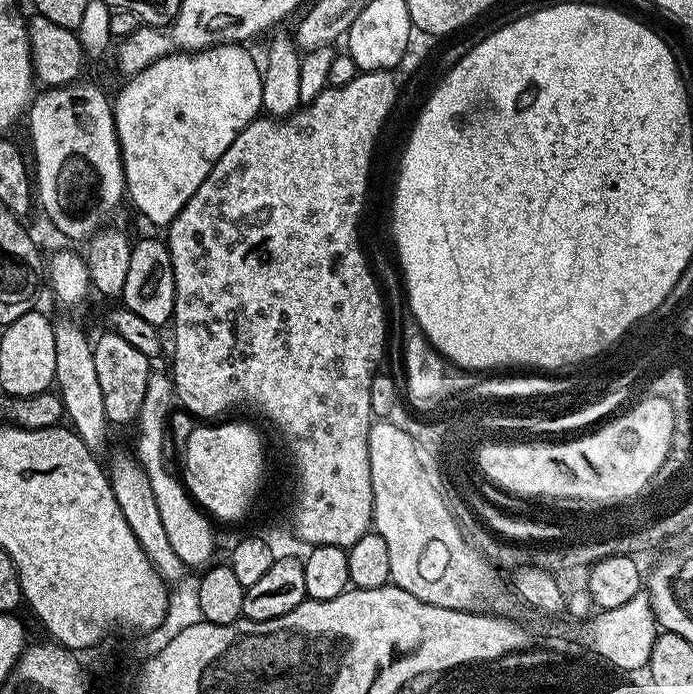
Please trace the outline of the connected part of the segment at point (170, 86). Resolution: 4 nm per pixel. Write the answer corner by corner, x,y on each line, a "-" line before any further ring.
243,43
216,45
213,48
206,48
195,52
176,52
166,57
158,58
150,66
146,66
144,70
135,76
127,77
123,81
125,83
120,88
120,93
114,96
113,116
116,123
117,140
121,148
121,162
124,167
125,189
127,199
132,199
132,204
149,220
152,224
161,224
167,226
172,223
172,219
182,210
182,206
186,206
186,202
190,202
190,198
194,194
194,190
198,190
198,186
202,186
202,182
206,182
206,178
210,174
210,170
218,162
218,158
222,158
222,154
226,154
226,150
230,150
230,142
234,142
234,138
238,138
238,134
242,134
242,130
246,130
246,126
250,126
252,121
257,119
262,112
262,68
256,60
247,52
248,49

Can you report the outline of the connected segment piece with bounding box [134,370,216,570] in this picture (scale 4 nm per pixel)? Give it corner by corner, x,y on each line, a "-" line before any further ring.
153,371
146,386
145,402
139,419
134,424
134,429
140,435
136,440
134,455
137,464
148,476
150,490
154,490
154,502
158,502
158,514
162,518
162,526
166,529
166,535
170,537
170,547
174,549
174,554
178,554
178,558
182,558
184,565
196,570
200,568
199,564
207,565
213,559
211,556
216,548
216,536
212,533
213,521
189,496
187,488
175,475
163,469
162,444
168,431
168,413
173,411
173,408
174,389
171,375
167,371

